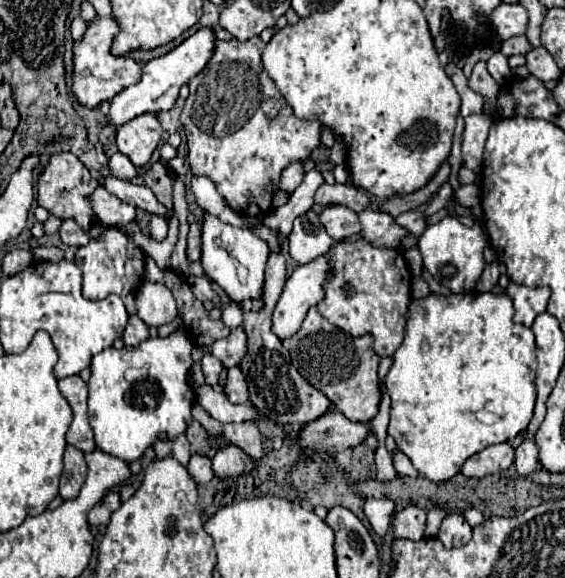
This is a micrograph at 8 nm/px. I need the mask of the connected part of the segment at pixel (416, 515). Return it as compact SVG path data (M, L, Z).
M414 505L398 511L394 515L392 529L394 529L396 539L420 541L424 537L424 529L426 529L426 511L420 507L414 507Z

